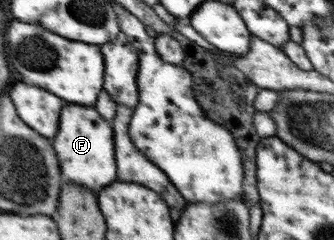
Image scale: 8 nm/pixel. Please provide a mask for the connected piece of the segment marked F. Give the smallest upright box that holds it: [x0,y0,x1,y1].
[53,105,119,193]

